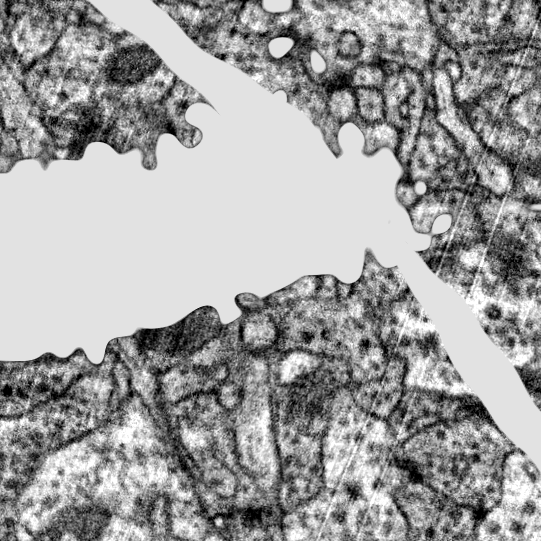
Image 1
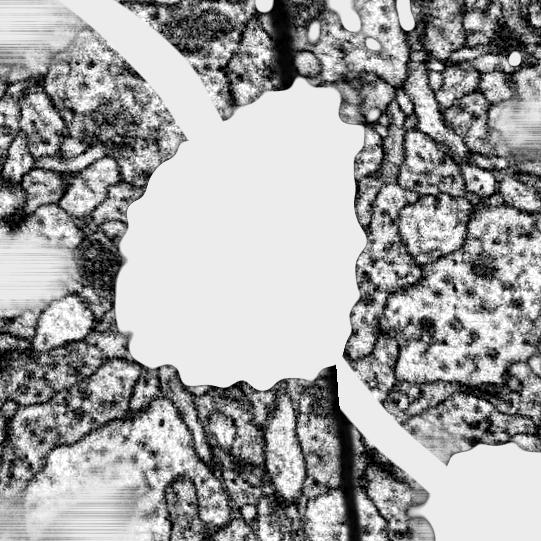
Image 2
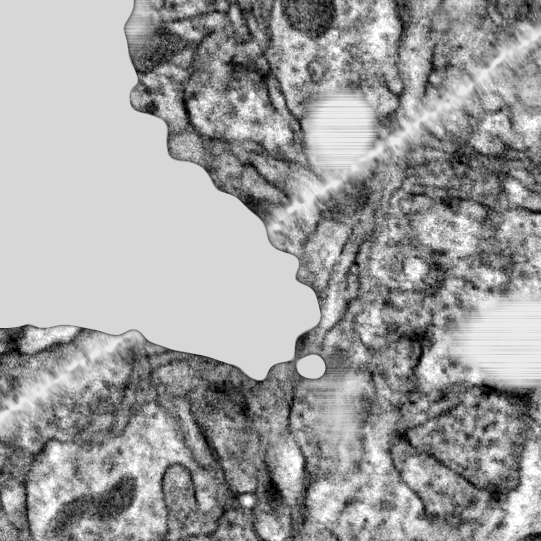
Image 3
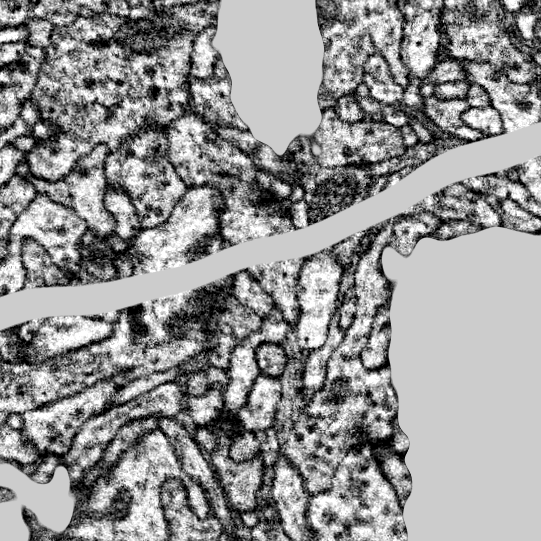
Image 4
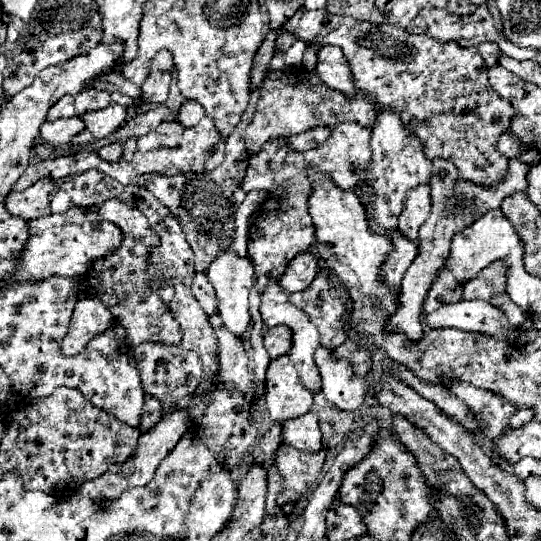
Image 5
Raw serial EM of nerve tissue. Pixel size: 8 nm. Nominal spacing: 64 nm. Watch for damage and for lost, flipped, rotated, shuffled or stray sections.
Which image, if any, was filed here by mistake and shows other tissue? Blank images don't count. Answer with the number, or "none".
none

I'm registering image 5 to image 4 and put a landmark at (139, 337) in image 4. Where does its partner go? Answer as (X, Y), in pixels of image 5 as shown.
(406, 322)

